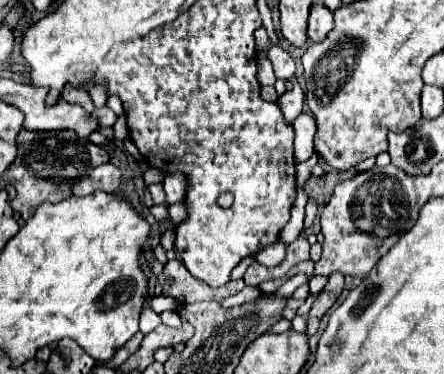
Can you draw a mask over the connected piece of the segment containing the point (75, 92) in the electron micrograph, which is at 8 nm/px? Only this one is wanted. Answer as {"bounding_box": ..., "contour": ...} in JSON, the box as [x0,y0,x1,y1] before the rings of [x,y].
{"bounding_box":[61,87,95,113],"contour":[[[65,87],[65,91],[61,93],[61,99],[67,101],[67,103],[77,103],[81,105],[85,111],[93,113],[95,111],[95,105],[89,97],[89,93],[83,89],[83,87]]]}

